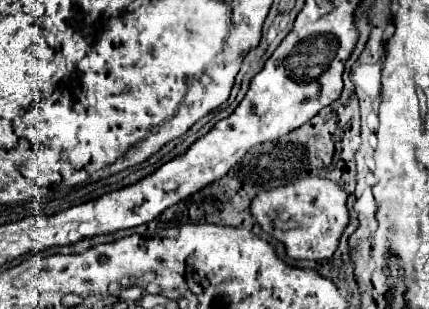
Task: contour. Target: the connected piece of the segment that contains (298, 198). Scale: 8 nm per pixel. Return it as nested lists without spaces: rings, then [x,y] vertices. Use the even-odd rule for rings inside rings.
[[[316,175],[258,193],[250,211],[262,229],[284,243],[286,253],[292,259],[330,259],[338,249],[342,231],[350,223],[344,189],[338,183]]]

